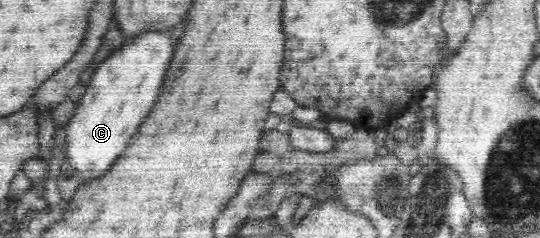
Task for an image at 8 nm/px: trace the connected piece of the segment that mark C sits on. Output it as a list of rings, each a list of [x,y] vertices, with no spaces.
[[[173,30],[143,32],[129,37],[97,67],[85,94],[77,102],[74,115],[64,128],[64,150],[70,170],[77,175],[97,178],[103,176],[107,168],[125,152],[129,138],[139,130],[139,124],[149,114],[161,92],[163,78],[175,50],[171,36]]]

